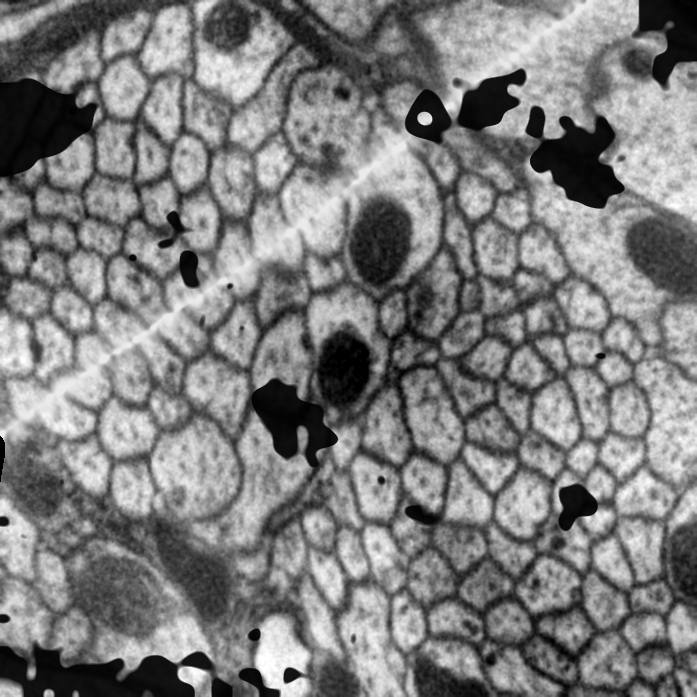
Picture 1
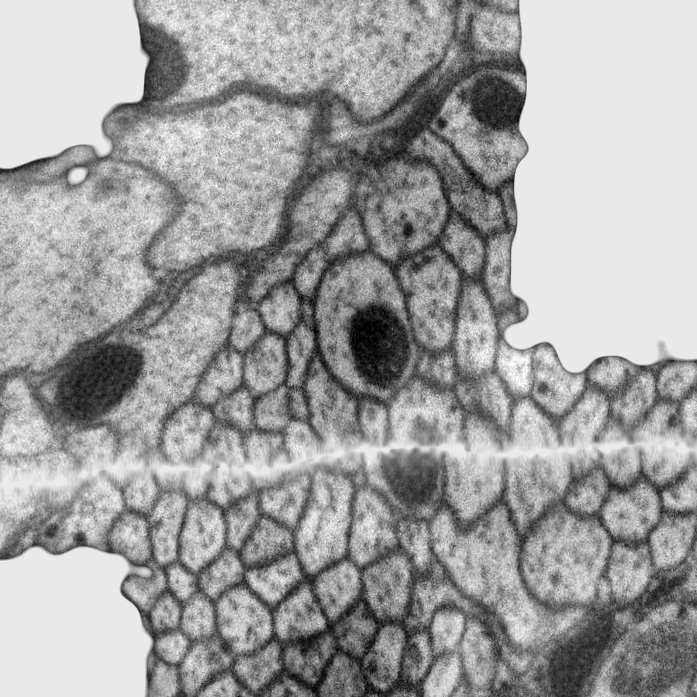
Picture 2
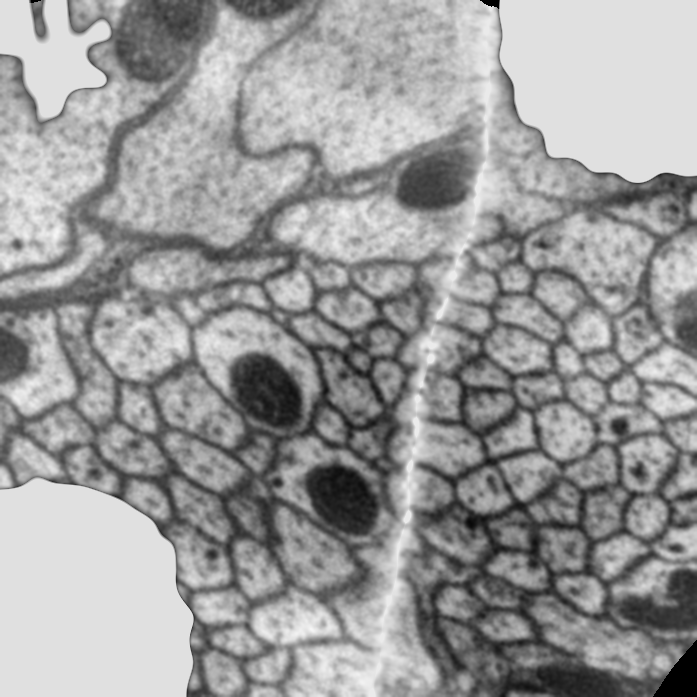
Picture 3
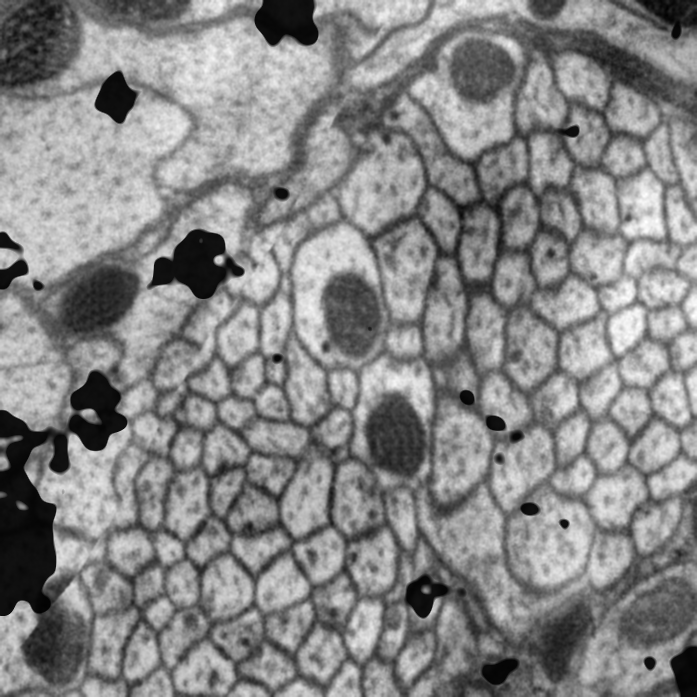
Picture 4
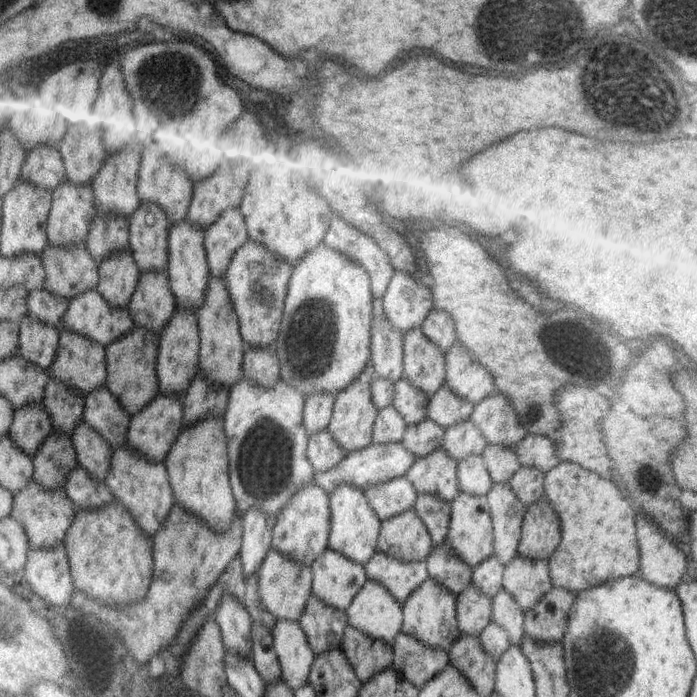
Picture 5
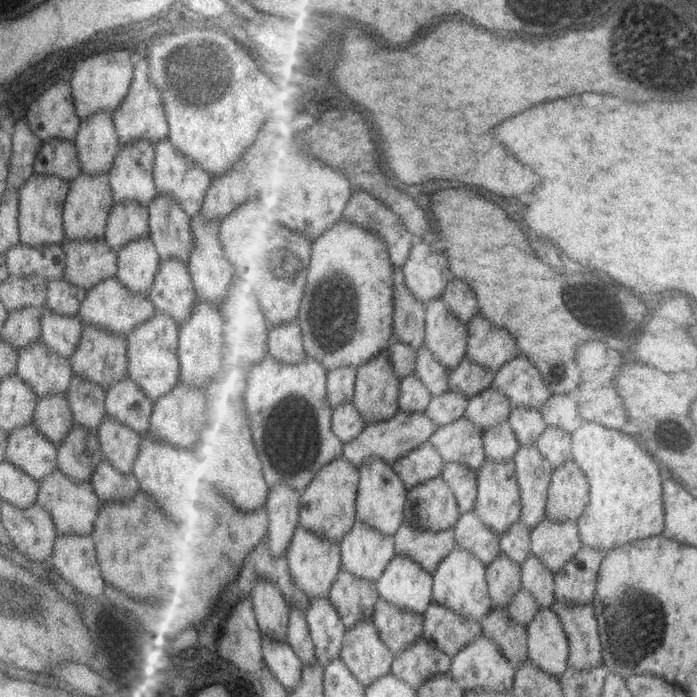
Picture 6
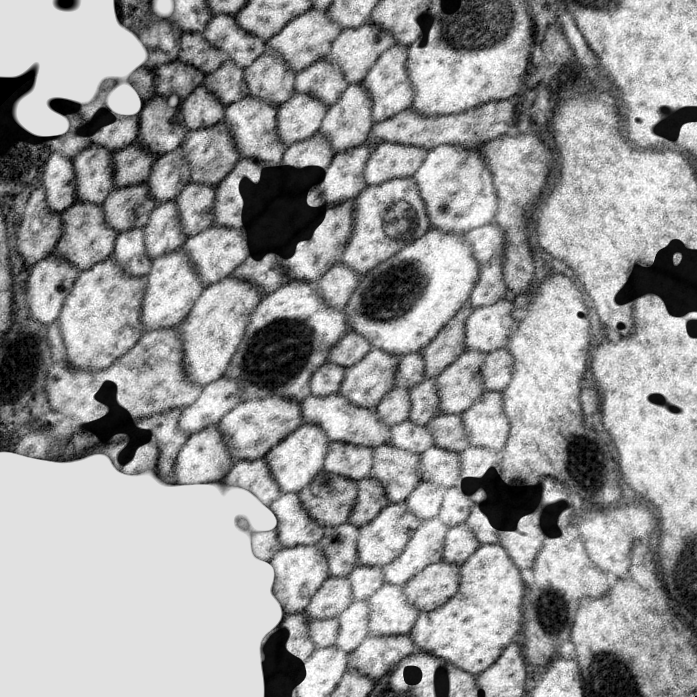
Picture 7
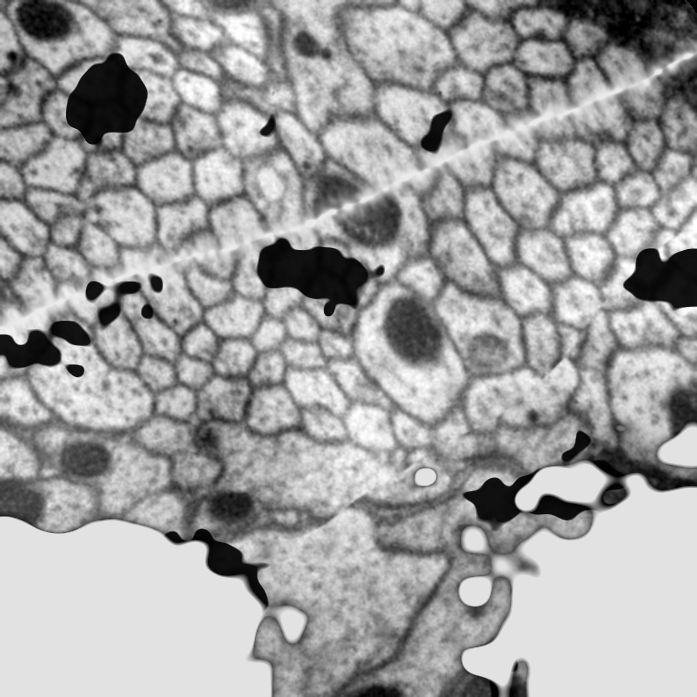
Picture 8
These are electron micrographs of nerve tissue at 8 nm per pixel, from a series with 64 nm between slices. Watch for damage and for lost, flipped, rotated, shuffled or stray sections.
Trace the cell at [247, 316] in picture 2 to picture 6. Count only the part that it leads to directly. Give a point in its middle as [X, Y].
[458, 294]

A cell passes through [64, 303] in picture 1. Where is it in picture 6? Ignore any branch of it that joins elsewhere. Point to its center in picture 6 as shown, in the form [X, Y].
[51, 374]

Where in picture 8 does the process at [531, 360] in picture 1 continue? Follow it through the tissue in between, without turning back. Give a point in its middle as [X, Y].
[235, 317]

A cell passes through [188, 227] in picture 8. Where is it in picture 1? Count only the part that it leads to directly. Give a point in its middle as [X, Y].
[493, 469]

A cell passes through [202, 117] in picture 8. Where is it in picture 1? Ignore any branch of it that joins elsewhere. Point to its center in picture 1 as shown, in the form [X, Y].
[413, 529]

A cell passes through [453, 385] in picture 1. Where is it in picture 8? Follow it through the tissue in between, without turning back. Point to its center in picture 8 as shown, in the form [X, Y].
[249, 280]

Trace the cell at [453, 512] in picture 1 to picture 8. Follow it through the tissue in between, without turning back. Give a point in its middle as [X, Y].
[167, 179]

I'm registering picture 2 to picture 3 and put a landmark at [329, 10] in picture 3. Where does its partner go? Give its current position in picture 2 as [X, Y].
[29, 193]

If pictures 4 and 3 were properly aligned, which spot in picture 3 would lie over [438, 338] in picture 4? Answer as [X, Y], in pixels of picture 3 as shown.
[241, 480]

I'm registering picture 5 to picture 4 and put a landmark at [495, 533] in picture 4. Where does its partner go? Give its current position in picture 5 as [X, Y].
[165, 544]

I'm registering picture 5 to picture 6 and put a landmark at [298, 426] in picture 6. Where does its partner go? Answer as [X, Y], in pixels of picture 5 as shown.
[271, 460]

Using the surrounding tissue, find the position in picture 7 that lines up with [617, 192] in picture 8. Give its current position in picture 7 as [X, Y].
[225, 107]

